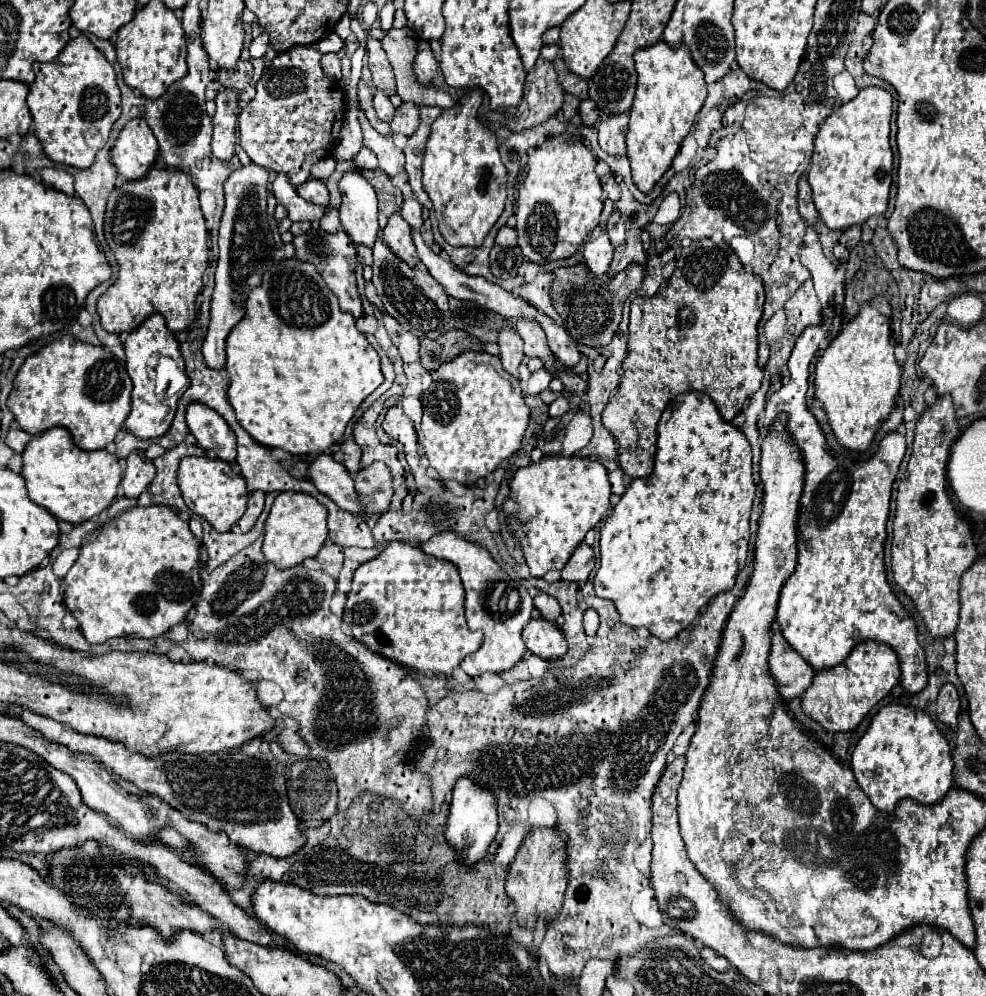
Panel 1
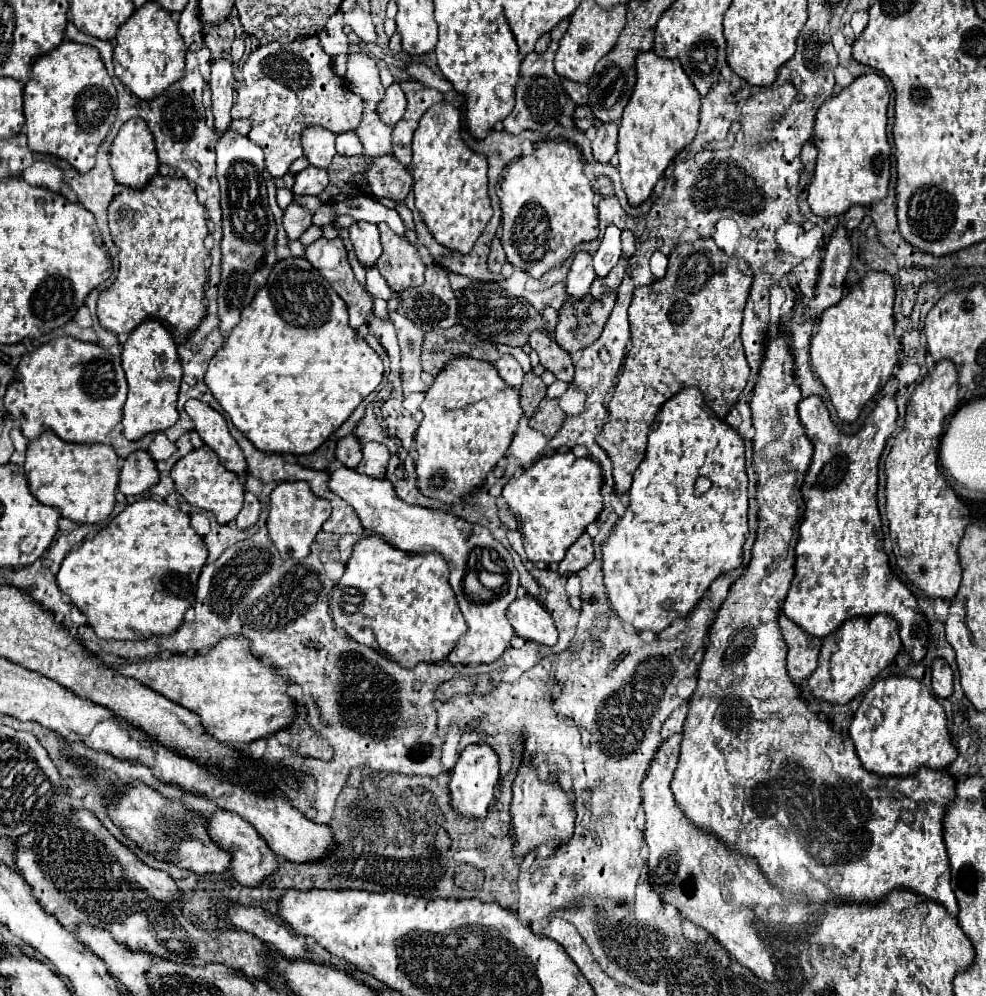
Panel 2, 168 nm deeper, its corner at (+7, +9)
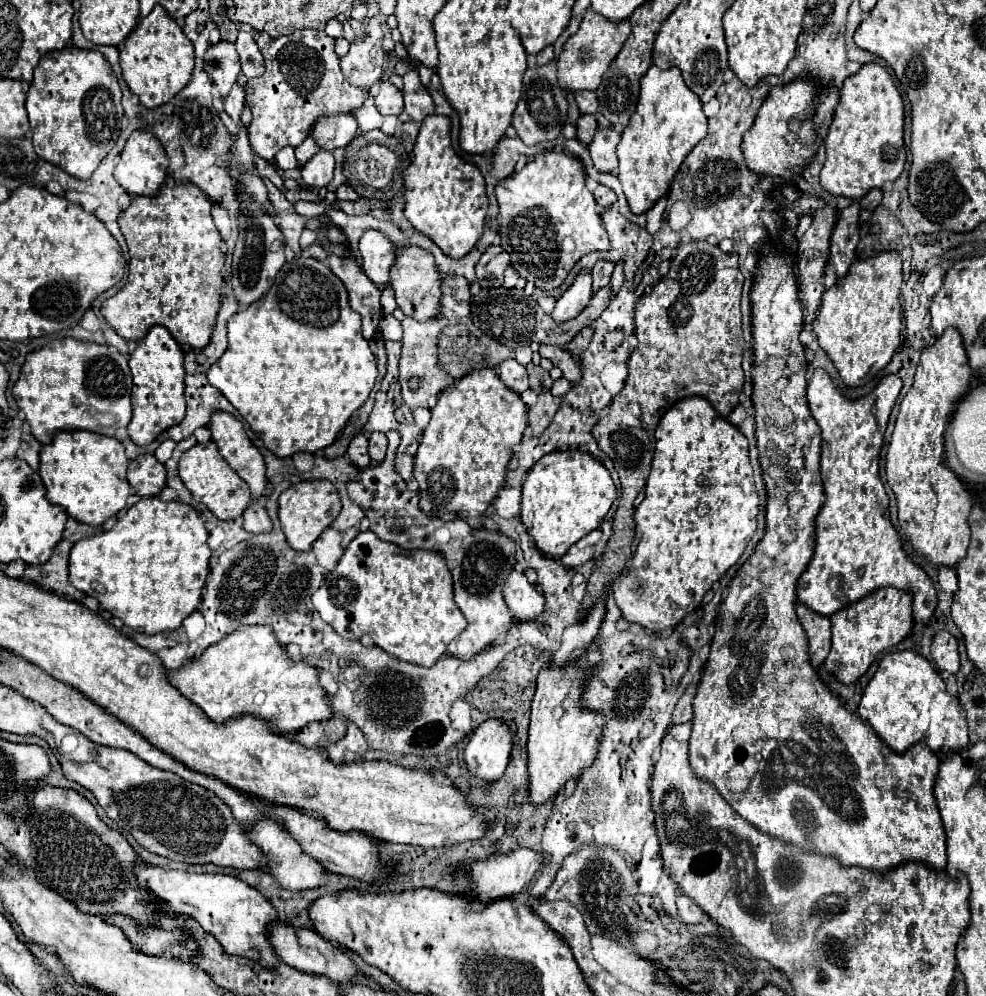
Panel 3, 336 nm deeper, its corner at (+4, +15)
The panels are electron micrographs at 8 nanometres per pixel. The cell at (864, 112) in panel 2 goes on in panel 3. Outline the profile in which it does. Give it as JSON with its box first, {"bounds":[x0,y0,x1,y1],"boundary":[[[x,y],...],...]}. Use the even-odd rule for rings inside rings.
{"bounds":[820,64,904,200],"boundary":[[[864,64],[858,74],[844,80],[840,102],[828,128],[826,162],[820,170],[820,186],[832,196],[858,200],[884,182],[894,182],[904,170],[904,102],[888,70],[880,64]]]}

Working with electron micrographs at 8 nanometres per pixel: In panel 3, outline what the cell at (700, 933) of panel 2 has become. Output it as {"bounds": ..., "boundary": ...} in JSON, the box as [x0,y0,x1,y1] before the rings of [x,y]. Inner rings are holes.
{"bounds":[676,896,704,924],"boundary":[[[680,896],[676,900],[676,904],[678,904],[678,916],[682,918],[682,922],[698,924],[704,920],[704,912],[694,902],[690,902],[686,896]]]}

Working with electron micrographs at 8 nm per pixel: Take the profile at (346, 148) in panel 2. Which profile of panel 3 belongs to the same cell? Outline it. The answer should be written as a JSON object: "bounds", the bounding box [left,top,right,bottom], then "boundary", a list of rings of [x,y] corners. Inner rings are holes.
{"bounds":[310,116,358,150],"boundary":[[[328,116],[316,120],[310,134],[324,150],[332,150],[350,144],[358,136],[358,122],[354,116]]]}

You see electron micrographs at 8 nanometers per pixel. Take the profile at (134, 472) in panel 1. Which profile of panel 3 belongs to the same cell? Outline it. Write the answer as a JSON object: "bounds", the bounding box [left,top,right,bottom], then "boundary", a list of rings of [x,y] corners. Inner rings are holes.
{"bounds":[128,454,166,496],"boundary":[[[140,454],[128,464],[128,482],[138,496],[156,496],[166,484],[166,468],[154,454]]]}

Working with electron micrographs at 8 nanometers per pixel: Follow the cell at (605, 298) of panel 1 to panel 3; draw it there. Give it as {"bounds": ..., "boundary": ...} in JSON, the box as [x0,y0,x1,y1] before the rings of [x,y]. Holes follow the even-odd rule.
{"bounds":[566,328,594,356],"boundary":[[[584,328],[584,330],[580,330],[580,332],[568,342],[566,350],[568,350],[572,356],[578,356],[580,352],[584,352],[584,350],[588,348],[588,344],[590,344],[590,340],[592,340],[592,334],[594,334],[592,328]]]}

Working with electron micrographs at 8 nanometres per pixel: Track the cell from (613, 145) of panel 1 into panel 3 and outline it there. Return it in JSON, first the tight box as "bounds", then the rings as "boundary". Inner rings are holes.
{"bounds":[588,128,620,172],"boundary":[[[598,128],[594,140],[588,144],[594,166],[600,172],[614,172],[618,168],[616,144],[620,140],[620,132],[614,128]]]}

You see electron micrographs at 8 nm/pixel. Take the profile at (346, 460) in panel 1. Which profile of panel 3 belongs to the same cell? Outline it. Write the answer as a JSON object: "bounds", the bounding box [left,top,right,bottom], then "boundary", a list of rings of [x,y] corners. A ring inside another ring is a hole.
{"bounds":[348,434,370,468],"boundary":[[[356,434],[348,446],[348,456],[352,460],[354,466],[358,468],[366,468],[370,464],[368,458],[368,438],[364,434]]]}

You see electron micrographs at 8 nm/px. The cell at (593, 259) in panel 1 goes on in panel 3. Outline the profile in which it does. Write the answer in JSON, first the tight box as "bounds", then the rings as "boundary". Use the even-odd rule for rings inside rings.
{"bounds":[552,268,592,322],"boundary":[[[582,268],[576,274],[572,286],[558,298],[552,318],[558,322],[566,322],[566,320],[574,318],[578,312],[582,312],[586,308],[590,298],[592,298],[592,276],[590,276],[588,268]]]}

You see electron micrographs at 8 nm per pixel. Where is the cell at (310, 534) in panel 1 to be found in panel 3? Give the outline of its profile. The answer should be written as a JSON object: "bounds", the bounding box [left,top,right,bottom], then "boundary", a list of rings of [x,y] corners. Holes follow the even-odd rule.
{"bounds":[278,480,340,550],"boundary":[[[314,480],[314,482],[298,482],[284,490],[278,498],[278,518],[282,524],[282,532],[294,550],[310,550],[312,542],[318,540],[324,528],[332,524],[332,520],[340,512],[340,496],[336,488],[328,480]]]}

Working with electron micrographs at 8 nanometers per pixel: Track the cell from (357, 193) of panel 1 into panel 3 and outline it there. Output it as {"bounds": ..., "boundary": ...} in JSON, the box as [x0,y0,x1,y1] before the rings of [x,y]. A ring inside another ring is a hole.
{"bounds":[360,230,394,288],"boundary":[[[366,230],[360,238],[360,256],[362,256],[362,270],[366,276],[384,288],[390,282],[388,270],[394,260],[394,246],[380,230]]]}

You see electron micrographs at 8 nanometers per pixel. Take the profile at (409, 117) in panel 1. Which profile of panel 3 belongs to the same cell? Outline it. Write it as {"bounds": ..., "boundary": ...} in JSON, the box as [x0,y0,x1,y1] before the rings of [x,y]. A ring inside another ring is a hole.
{"bounds":[374,82,404,116],"boundary":[[[384,82],[384,84],[380,84],[374,104],[376,104],[378,112],[384,116],[386,114],[400,114],[404,108],[404,96],[392,82]]]}

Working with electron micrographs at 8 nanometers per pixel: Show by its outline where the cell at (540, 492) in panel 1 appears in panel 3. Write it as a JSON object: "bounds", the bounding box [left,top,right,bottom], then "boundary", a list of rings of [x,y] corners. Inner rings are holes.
{"bounds":[520,450,616,558],"boundary":[[[580,450],[550,452],[528,470],[522,484],[520,520],[528,526],[528,534],[542,554],[562,558],[574,542],[600,526],[614,498],[616,488],[610,472],[590,454]]]}

